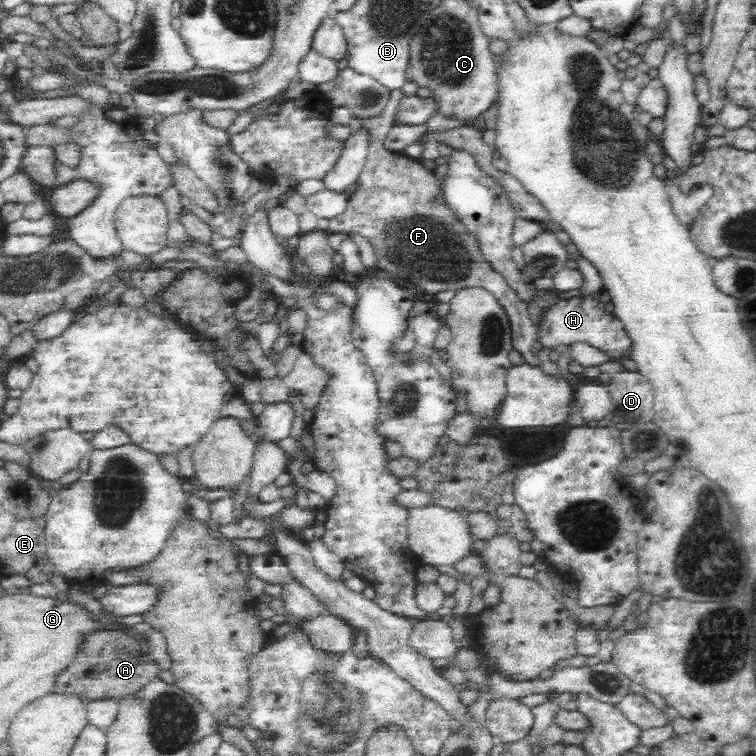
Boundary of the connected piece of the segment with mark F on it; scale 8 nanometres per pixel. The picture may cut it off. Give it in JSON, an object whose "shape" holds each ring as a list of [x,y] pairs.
{"shape":[[[400,88],[390,91],[390,102],[376,116],[362,119],[368,136],[367,159],[360,172],[355,189],[349,194],[344,211],[329,218],[330,233],[360,234],[374,247],[378,270],[388,274],[402,274],[402,280],[416,286],[428,297],[437,292],[478,287],[492,291],[508,313],[512,329],[512,346],[524,355],[524,362],[539,366],[543,355],[534,353],[537,329],[528,311],[527,303],[492,268],[481,253],[478,239],[462,224],[444,200],[442,181],[433,170],[425,168],[420,160],[400,158],[396,151],[386,150],[384,142],[395,125],[398,102],[404,97]]]}

